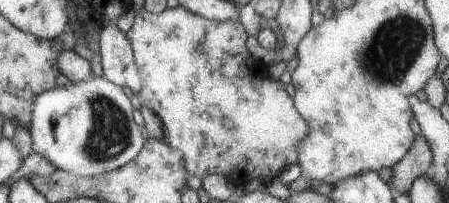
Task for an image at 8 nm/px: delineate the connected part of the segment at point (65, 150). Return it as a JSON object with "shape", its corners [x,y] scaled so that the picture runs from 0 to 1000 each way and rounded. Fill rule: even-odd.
{"shape":[[[205,379],[196,399],[151,424],[120,429],[80,473],[71,542],[65,650],[73,685],[73,749],[107,778],[125,828],[147,837],[165,867],[209,877],[216,862],[261,837],[294,793],[321,724],[316,626],[303,611],[294,557],[303,502],[285,483],[276,438],[236,384]]]}

